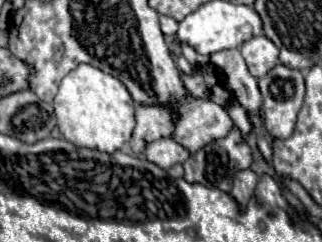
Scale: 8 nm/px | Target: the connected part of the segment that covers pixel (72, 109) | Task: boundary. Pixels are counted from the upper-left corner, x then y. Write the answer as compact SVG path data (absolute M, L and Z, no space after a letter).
M79 65L61 81L53 105L59 131L77 147L115 153L131 139L135 129L135 101L127 87L117 77L91 65Z

